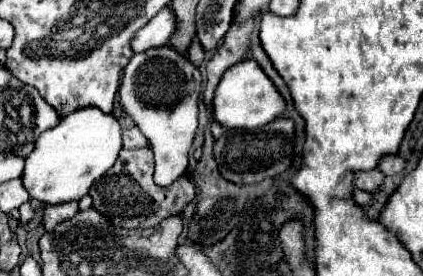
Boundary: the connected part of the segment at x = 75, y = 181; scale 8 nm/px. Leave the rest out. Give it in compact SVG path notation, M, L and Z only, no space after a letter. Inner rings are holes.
M81 108L59 120L59 124L35 144L35 150L25 158L23 186L31 198L41 204L63 204L81 200L91 184L101 178L117 160L121 150L121 124L113 114L103 114L97 108Z

